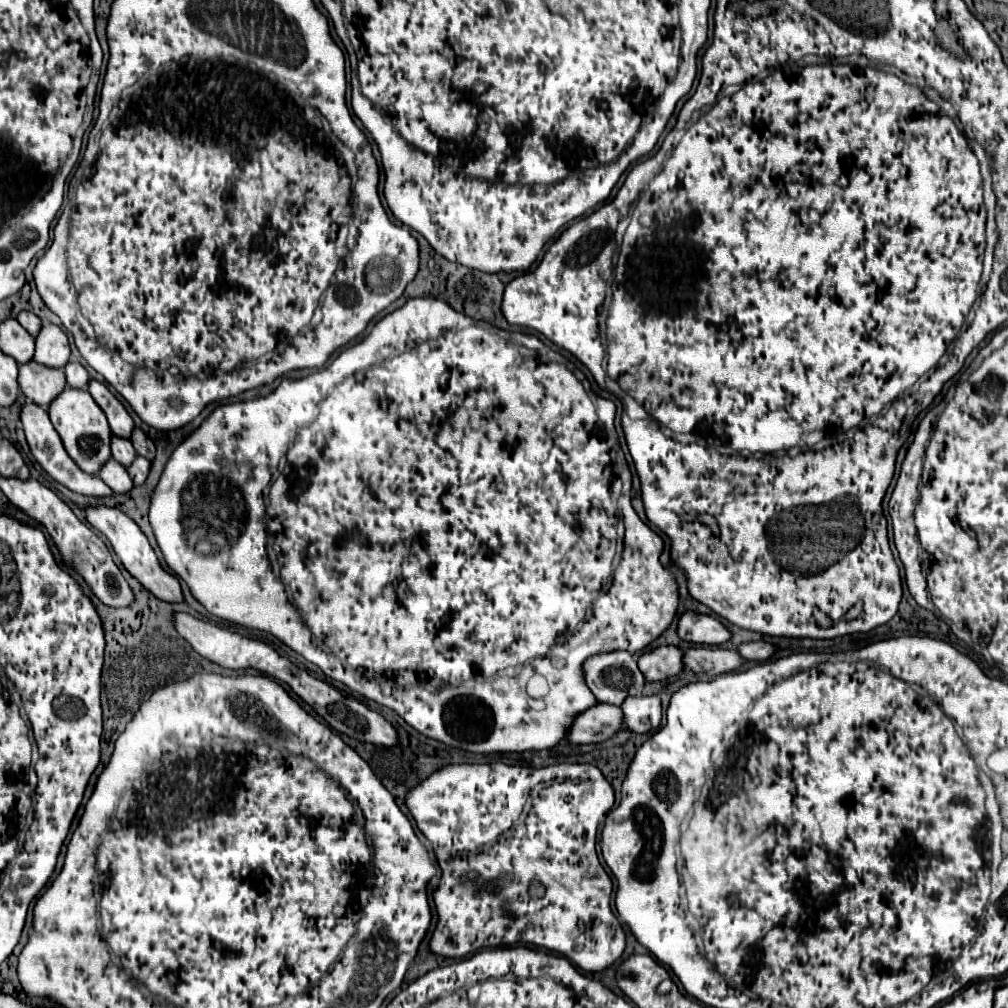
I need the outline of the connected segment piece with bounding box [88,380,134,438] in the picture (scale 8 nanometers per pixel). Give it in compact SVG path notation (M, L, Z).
M90 380L88 382L88 392L96 400L96 404L104 410L104 414L108 418L108 424L110 424L110 430L116 436L130 438L134 422L132 422L130 414L126 412L126 408L122 406L122 402L102 382L98 382L98 380Z

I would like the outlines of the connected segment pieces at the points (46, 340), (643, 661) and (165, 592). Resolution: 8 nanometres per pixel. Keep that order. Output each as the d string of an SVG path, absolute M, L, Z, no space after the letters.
M42 324L42 330L36 334L36 352L34 360L50 366L64 368L70 358L70 344L66 334L56 324Z
M660 646L650 652L644 652L638 658L638 668L646 676L648 682L664 680L668 676L676 676L682 670L682 650L676 646Z
M88 506L88 508L86 508L86 520L88 520L98 532L102 532L102 534L108 538L108 542L112 544L112 550L116 552L116 556L120 558L120 562L124 564L124 568L126 568L146 590L150 590L150 592L152 592L154 596L158 596L160 600L166 600L166 602L182 602L182 590L180 590L178 578L172 576L172 574L168 574L168 572L160 566L160 562L158 562L158 558L156 558L156 554L154 554L154 550L152 550L148 538L142 534L142 530L138 530L136 522L134 522L132 518L128 518L128 514L120 512L118 508Z

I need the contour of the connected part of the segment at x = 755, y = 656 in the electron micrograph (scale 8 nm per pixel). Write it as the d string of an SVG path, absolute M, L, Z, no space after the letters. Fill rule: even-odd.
M746 642L746 644L740 644L736 648L736 652L748 660L748 662L760 662L760 660L768 660L772 654L774 654L774 646L772 644L766 644L766 642Z

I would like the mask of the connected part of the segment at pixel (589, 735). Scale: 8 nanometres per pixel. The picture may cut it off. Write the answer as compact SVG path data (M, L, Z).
M598 704L584 710L570 724L566 740L572 744L596 744L612 738L622 726L622 710L610 704Z

